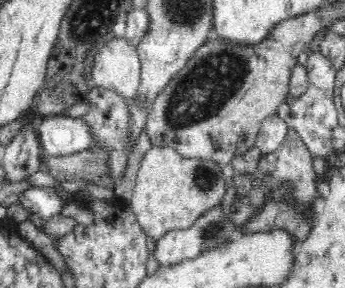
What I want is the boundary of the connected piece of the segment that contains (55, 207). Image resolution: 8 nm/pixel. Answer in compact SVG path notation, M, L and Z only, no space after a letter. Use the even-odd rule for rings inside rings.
M28 186L17 199L17 204L30 213L39 213L42 219L60 215L68 202L53 187Z

